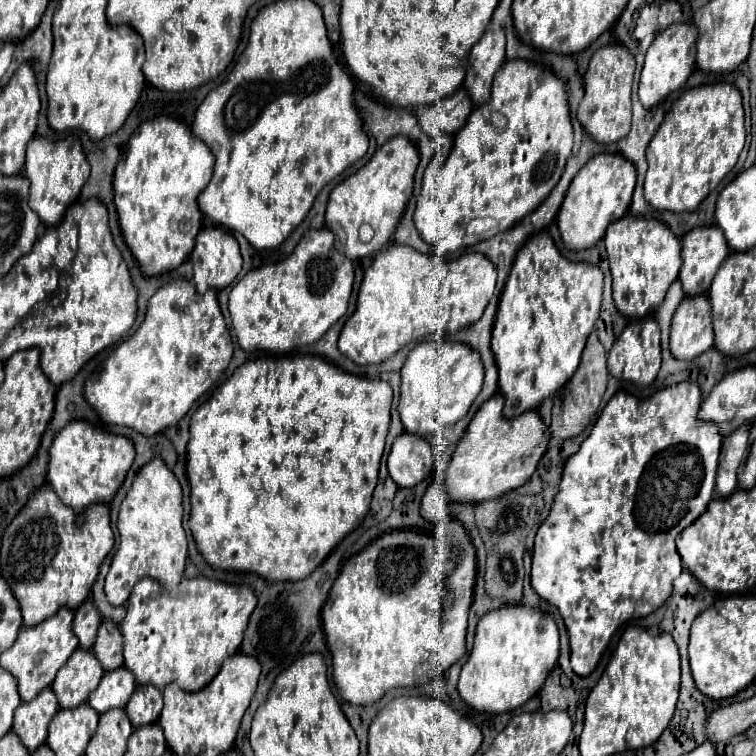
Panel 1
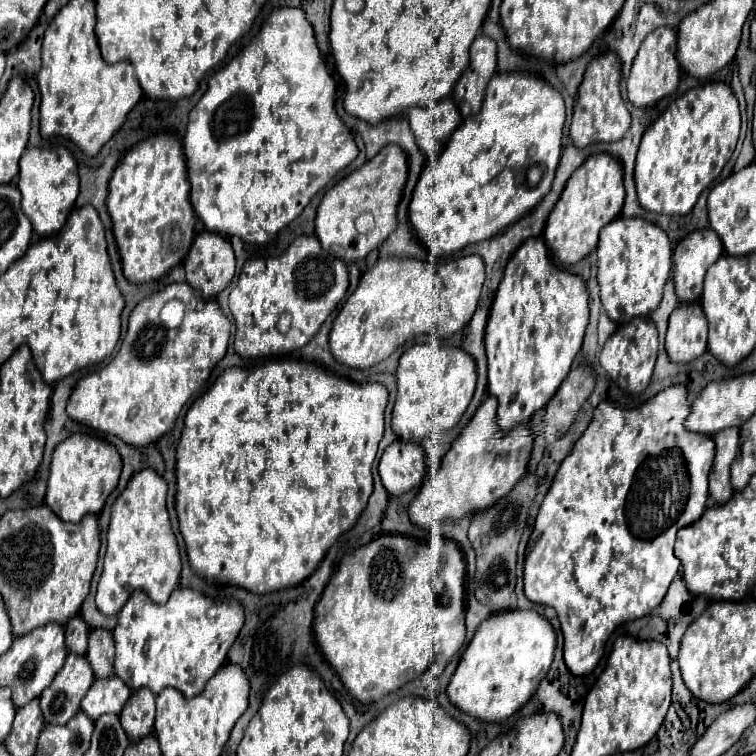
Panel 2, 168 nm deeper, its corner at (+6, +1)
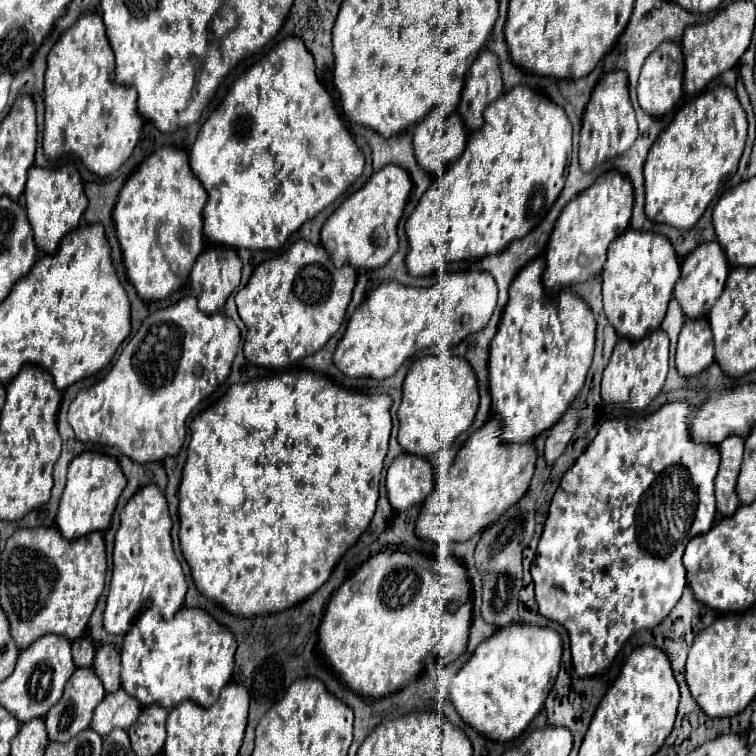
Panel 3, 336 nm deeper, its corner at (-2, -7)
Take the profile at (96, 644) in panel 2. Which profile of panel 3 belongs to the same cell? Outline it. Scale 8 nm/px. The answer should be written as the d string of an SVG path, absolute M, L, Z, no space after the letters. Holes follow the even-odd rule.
M103 644L97 648L93 670L101 678L107 692L115 692L121 688L121 654L113 644Z

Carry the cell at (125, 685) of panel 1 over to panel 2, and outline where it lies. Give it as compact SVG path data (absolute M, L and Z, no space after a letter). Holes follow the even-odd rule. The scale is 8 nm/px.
M111 674L109 678L97 678L89 688L89 692L85 694L81 702L81 710L91 720L97 720L107 712L119 714L125 702L129 700L129 696L131 696L131 688L115 674Z

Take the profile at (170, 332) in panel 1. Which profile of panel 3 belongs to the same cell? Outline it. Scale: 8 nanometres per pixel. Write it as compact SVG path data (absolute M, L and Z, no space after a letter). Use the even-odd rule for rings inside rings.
M187 296L169 308L161 308L147 316L139 332L127 342L113 368L95 386L81 390L69 408L69 424L81 442L99 442L119 448L133 462L147 464L179 454L185 442L185 422L191 410L207 398L231 372L233 358L239 348L239 328L223 312L205 314L197 306L197 298Z

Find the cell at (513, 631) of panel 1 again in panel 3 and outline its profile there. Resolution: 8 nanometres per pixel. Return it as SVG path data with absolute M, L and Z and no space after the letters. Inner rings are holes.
M511 624L505 630L497 630L491 638L481 642L477 650L471 654L469 662L459 668L449 684L449 698L457 710L457 714L479 734L495 740L507 742L525 732L529 722L539 714L545 704L549 690L559 674L561 666L561 638L551 628L529 626L529 624Z

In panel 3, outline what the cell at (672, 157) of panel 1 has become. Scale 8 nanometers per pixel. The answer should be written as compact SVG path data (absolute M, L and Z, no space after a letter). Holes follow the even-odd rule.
M713 86L679 108L645 160L645 214L649 220L691 230L715 198L721 180L733 176L747 140L747 118L735 90Z

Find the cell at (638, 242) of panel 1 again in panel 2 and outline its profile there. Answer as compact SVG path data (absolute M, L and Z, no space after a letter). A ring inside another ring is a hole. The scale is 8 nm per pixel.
M619 216L601 230L599 244L597 244L597 282L601 288L601 304L611 320L615 320L617 324L627 324L637 316L651 314L659 306L663 298L665 282L671 274L671 254L673 254L673 248L667 234L659 226L643 218Z

